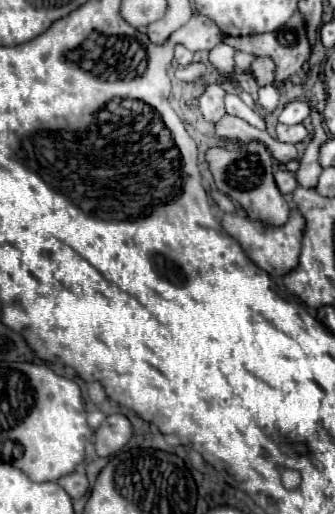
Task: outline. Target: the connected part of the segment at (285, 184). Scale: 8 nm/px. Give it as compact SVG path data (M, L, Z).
M278 171L278 173L274 175L274 179L276 179L276 187L280 189L282 195L292 193L292 191L298 187L298 183L296 183L296 179L294 179L294 173L290 173L290 171Z

